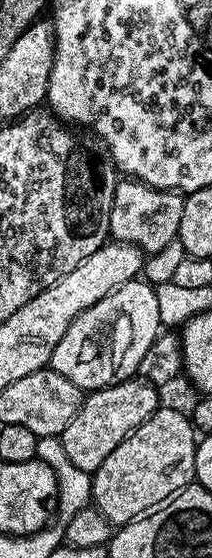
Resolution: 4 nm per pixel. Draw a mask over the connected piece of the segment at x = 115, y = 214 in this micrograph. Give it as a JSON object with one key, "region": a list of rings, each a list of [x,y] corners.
{"region":[[[123,177],[114,186],[112,196],[112,212],[108,212],[108,224],[110,225],[109,237],[115,242],[132,244],[140,248],[143,255],[149,256],[160,252],[162,248],[172,244],[180,232],[180,219],[184,213],[184,197],[177,190],[157,190],[143,182],[137,182],[135,178]]]}

